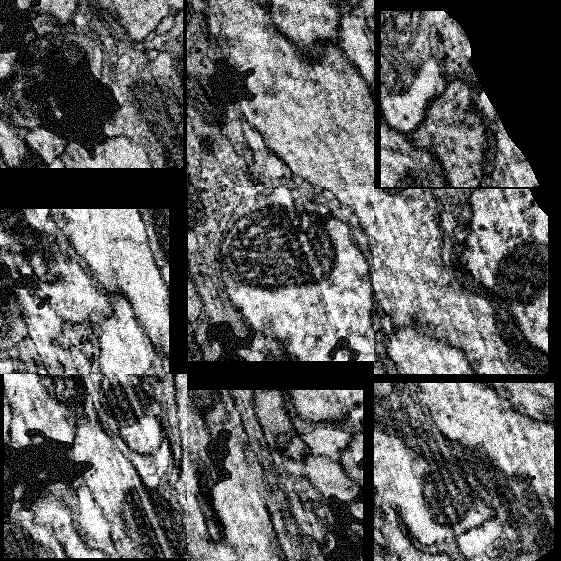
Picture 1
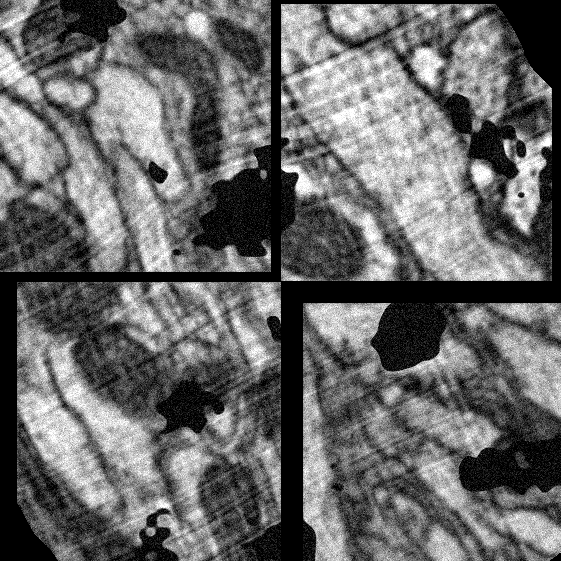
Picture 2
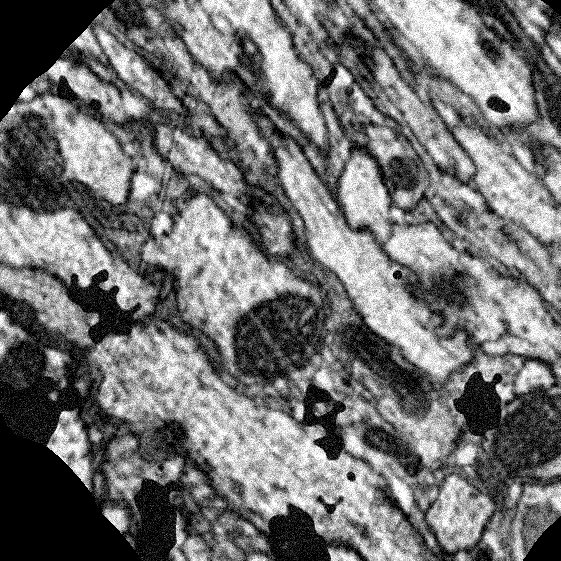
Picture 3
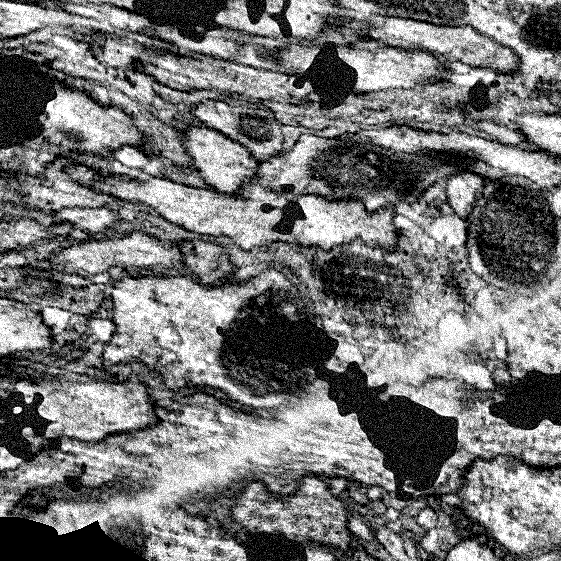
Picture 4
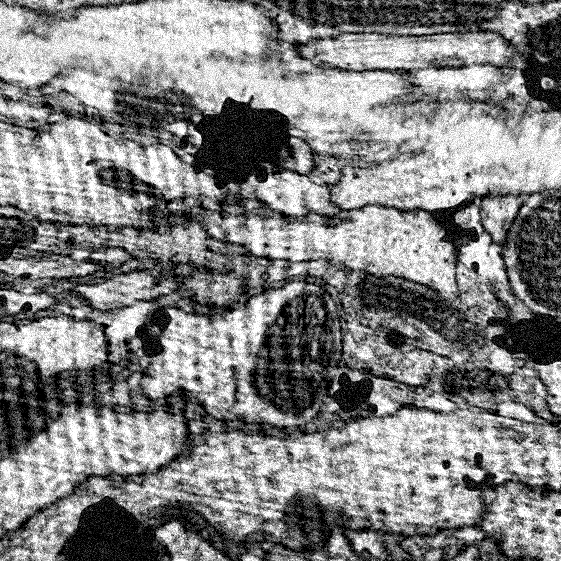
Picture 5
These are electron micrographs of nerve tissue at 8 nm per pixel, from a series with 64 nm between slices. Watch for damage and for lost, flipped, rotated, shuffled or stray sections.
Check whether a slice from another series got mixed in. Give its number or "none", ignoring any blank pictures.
none

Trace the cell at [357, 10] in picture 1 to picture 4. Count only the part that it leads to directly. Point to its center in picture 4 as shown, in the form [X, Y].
[429, 519]

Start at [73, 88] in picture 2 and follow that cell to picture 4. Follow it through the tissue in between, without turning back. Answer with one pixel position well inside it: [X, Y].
[462, 189]

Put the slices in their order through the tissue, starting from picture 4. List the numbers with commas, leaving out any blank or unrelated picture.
4, 3, 5, 1, 2

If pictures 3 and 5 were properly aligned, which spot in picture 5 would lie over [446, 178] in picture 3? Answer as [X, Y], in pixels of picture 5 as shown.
[317, 126]

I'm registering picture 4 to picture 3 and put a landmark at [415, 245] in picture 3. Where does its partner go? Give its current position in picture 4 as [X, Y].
[305, 161]

